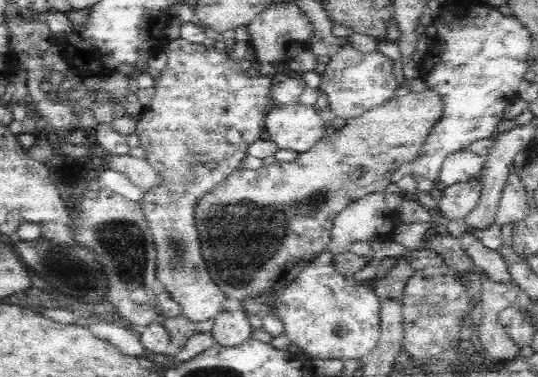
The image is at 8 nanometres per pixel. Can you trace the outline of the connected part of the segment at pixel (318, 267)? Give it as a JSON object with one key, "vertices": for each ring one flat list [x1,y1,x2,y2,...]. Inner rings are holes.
{"vertices":[[326,249,315,254,306,266,300,270,299,276,287,286,280,294,279,299,272,307,266,307,266,299,270,296,269,291,267,296,248,300,242,306,247,312,260,313,263,317,268,311,275,309,278,316,284,323,284,334,291,340,291,343,296,343,305,358,309,361,315,359,340,359,340,360,355,360,365,358,373,349,375,349,380,327,379,327,379,297,373,290,373,283,355,282,353,276,343,277,335,271,333,265,332,253]]}

